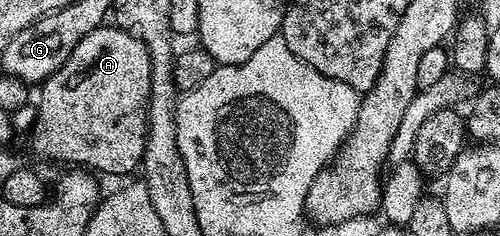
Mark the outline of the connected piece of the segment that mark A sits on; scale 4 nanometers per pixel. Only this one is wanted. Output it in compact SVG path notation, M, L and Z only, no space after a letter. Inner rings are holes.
M101 26L95 28L66 58L66 62L47 80L40 92L40 108L35 109L35 124L30 137L32 148L38 155L70 162L93 173L105 172L108 176L124 176L144 163L148 137L148 95L150 94L150 54L146 46L125 28Z

